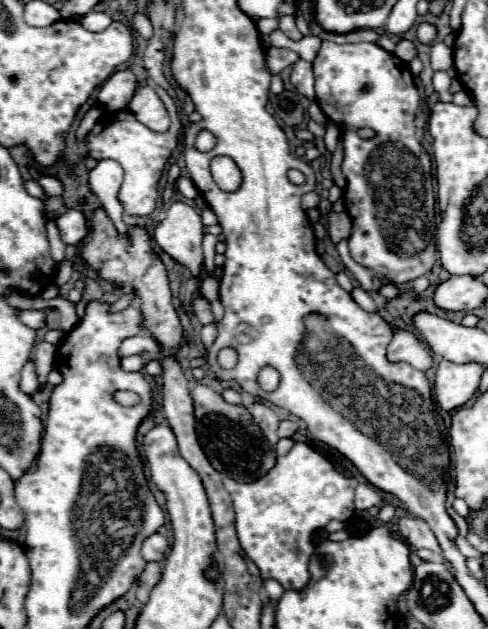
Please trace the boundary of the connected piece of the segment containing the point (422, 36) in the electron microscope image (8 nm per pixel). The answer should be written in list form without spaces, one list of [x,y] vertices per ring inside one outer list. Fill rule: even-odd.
[[[428,23],[418,25],[418,41],[420,43],[430,43],[430,41],[434,41],[434,37],[436,37],[436,27],[434,25],[428,25]]]

